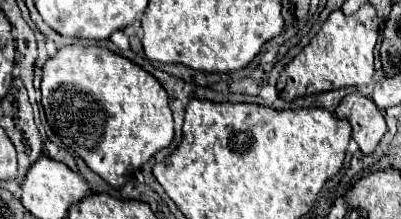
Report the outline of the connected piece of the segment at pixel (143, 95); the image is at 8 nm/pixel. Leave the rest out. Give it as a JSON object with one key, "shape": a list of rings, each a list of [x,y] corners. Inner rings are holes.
{"shape":[[[68,45],[58,49],[56,57],[50,57],[44,63],[42,71],[44,75],[40,89],[48,125],[60,137],[64,147],[80,155],[86,165],[112,187],[126,185],[136,169],[140,169],[154,153],[172,143],[174,121],[168,107],[168,95],[154,75],[150,75],[130,59],[112,53],[108,47]]]}

